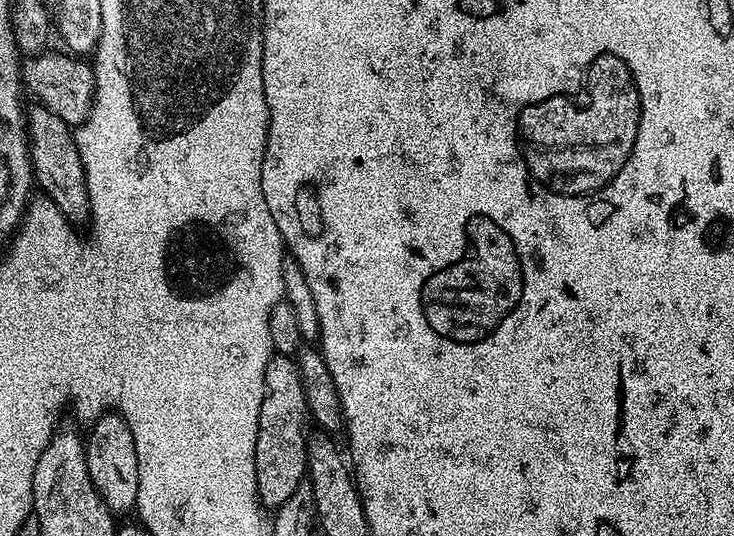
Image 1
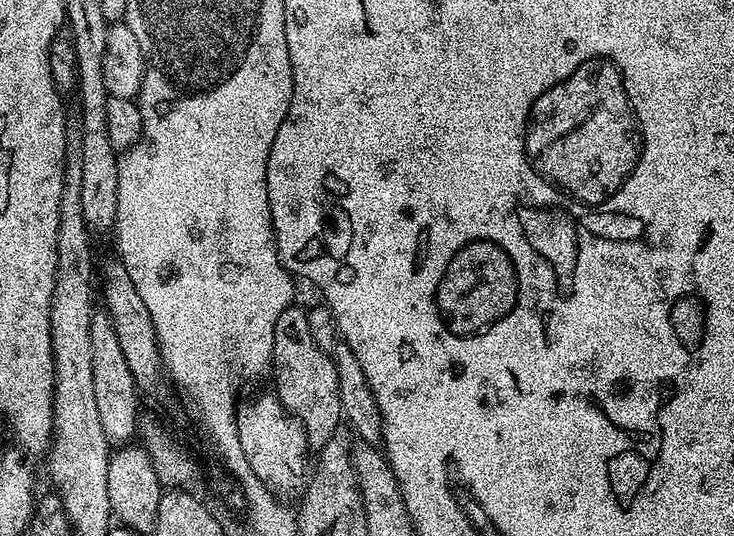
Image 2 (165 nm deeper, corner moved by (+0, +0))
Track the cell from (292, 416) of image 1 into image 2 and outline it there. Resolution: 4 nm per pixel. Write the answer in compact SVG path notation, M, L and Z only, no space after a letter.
M299 306L282 310L278 326L274 326L271 371L276 371L274 395L291 416L297 416L308 435L309 449L318 450L330 442L342 424L338 398L338 370L331 355L324 352L311 336L308 312Z

